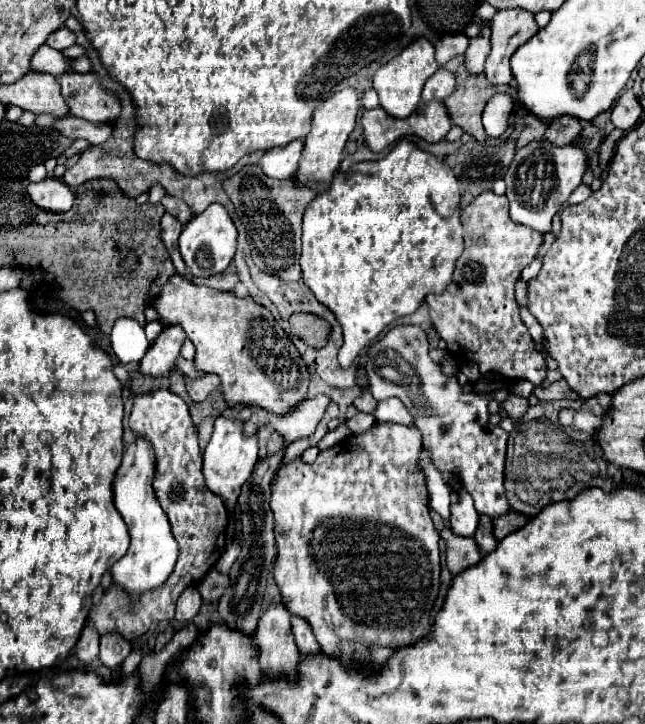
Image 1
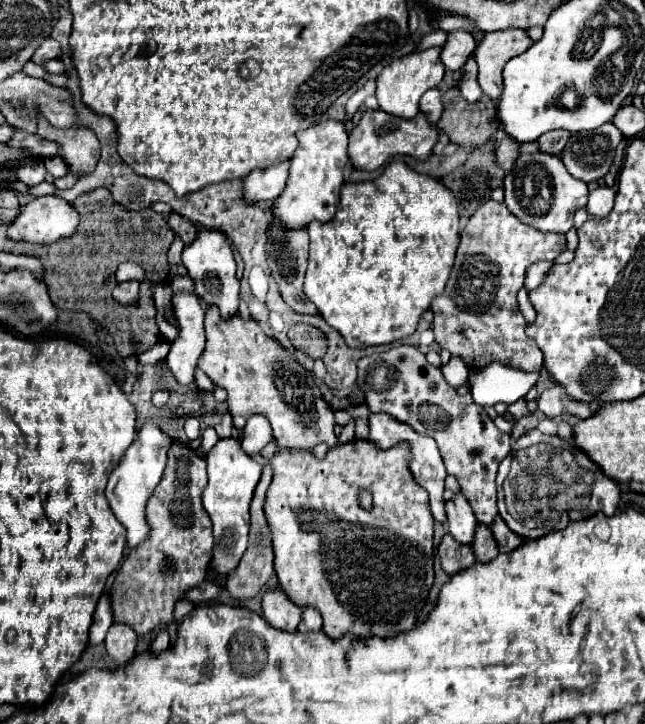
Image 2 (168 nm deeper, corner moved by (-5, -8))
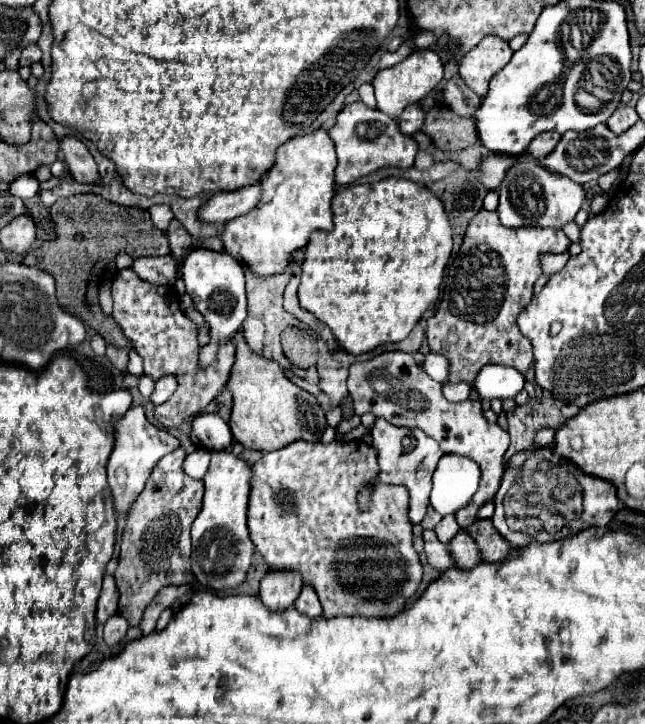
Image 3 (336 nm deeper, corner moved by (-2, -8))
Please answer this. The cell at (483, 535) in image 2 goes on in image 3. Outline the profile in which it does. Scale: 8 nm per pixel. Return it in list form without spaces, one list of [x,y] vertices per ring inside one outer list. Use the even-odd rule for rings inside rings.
[[[461,530],[449,544],[447,544],[447,550],[449,554],[453,556],[455,560],[455,566],[461,568],[461,570],[471,570],[473,566],[481,564],[481,556],[479,556],[479,550],[477,550],[477,544],[473,542],[473,538]]]

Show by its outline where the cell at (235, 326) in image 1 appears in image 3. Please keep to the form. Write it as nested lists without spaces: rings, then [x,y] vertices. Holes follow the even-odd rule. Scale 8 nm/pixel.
[[[233,334],[233,340],[237,348],[237,358],[233,364],[231,380],[227,384],[227,390],[233,394],[233,412],[229,420],[233,438],[241,446],[261,452],[279,450],[295,440],[319,442],[323,430],[327,428],[327,422],[325,412],[317,404],[315,396],[287,380],[275,360],[251,352],[243,334]]]

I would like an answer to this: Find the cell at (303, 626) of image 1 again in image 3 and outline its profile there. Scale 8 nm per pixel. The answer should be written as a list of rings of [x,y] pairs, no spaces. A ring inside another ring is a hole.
[[[303,584],[303,590],[301,590],[299,598],[295,600],[295,608],[299,612],[303,612],[305,616],[311,616],[311,618],[321,616],[321,602],[319,602],[317,592],[311,584]]]

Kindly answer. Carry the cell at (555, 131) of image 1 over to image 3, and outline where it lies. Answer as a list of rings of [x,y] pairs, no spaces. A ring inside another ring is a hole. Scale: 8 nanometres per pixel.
[[[541,132],[539,136],[535,136],[535,140],[529,144],[527,152],[535,158],[541,160],[545,158],[549,152],[553,152],[553,148],[557,146],[557,142],[561,140],[561,136],[557,132]]]

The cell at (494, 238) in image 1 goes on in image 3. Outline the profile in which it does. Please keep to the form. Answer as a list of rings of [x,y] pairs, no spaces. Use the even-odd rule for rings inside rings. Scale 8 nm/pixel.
[[[487,210],[477,212],[477,216],[467,226],[465,240],[447,270],[441,304],[437,312],[431,318],[427,318],[429,352],[443,354],[449,360],[451,384],[457,382],[473,384],[481,368],[487,364],[511,366],[521,374],[527,372],[529,364],[533,362],[533,352],[531,352],[531,342],[517,328],[517,314],[525,308],[527,300],[531,300],[533,284],[543,274],[541,254],[567,252],[569,244],[571,244],[569,238],[559,228],[505,228],[499,222],[497,212],[487,212]]]

